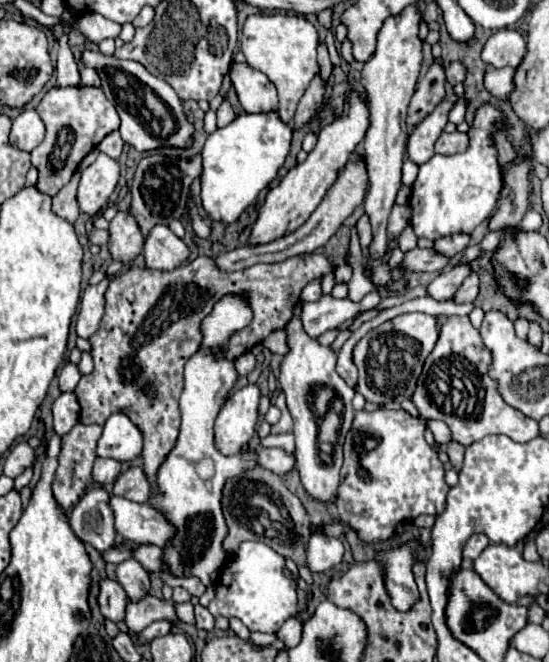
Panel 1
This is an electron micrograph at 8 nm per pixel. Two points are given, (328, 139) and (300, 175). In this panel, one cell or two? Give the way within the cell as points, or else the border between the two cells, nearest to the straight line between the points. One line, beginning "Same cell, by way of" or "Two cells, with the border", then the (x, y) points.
Same cell, by way of (315, 157)

